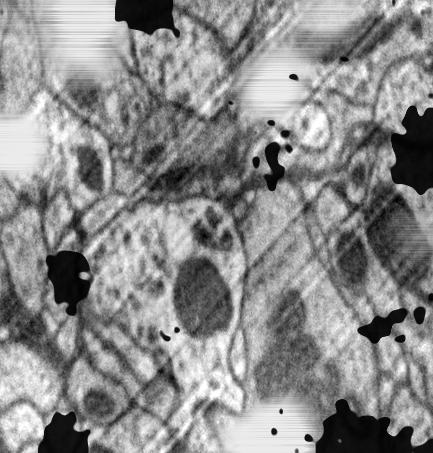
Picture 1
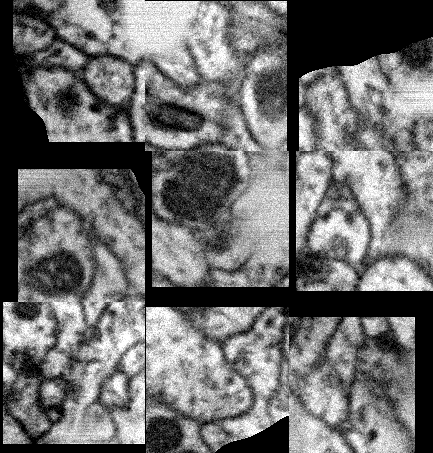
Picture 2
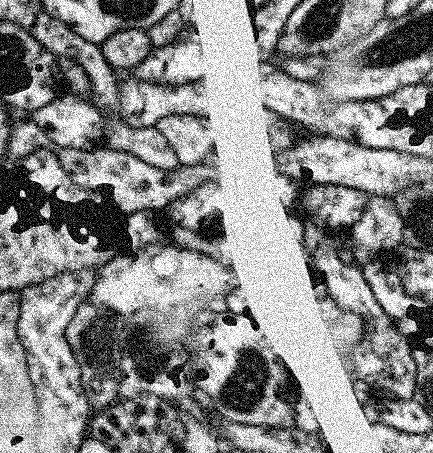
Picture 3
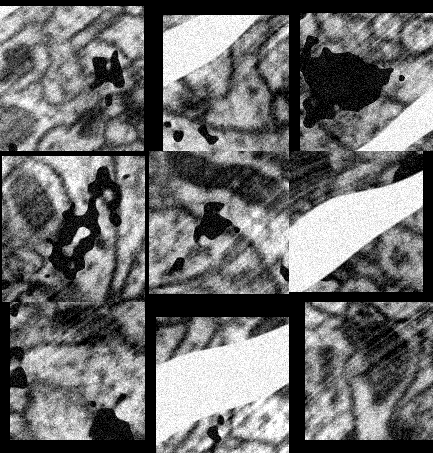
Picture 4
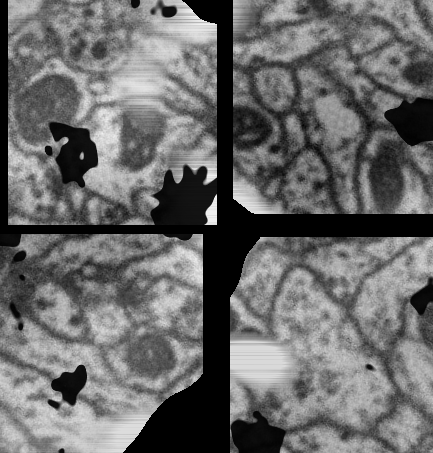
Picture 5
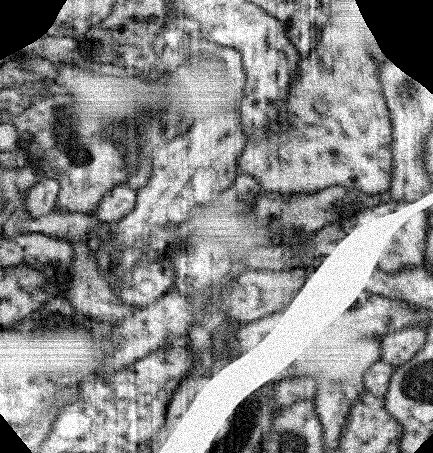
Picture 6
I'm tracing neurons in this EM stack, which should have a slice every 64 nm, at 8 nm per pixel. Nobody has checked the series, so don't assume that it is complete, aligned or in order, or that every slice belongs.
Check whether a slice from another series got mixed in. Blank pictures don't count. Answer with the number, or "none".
1

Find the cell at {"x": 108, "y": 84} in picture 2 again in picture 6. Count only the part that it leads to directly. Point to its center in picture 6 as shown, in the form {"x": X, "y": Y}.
{"x": 398, "y": 346}

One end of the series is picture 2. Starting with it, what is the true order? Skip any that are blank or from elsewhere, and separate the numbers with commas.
2, 5, 3, 6, 4

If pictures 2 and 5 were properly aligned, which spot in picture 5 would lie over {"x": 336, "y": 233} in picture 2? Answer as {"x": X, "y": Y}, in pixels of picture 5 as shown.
{"x": 276, "y": 0}

